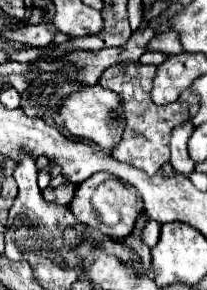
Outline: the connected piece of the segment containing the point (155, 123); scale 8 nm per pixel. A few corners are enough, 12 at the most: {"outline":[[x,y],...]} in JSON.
{"outline":[[126,61],[98,81],[120,95],[116,161],[154,175],[188,105],[150,101],[156,65]]}

